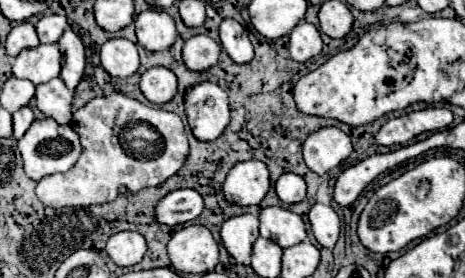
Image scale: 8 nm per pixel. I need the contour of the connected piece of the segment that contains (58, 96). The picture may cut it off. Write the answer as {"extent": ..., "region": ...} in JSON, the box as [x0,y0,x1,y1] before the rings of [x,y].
{"extent":[36,78,74,124],"region":[[[52,78],[50,82],[36,86],[38,108],[48,118],[54,118],[58,124],[70,124],[70,120],[72,120],[72,112],[70,112],[72,96],[74,96],[74,92],[70,92],[60,78]]]}

